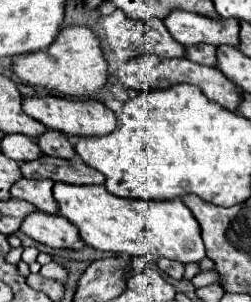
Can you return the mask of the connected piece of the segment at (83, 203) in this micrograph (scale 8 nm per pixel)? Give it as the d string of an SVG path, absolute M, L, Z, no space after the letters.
M55 183L53 195L59 203L59 213L77 225L81 239L93 249L129 257L165 257L183 265L205 259L199 223L193 219L193 213L183 205L181 199L147 203L141 199L115 197L103 185L65 183Z

